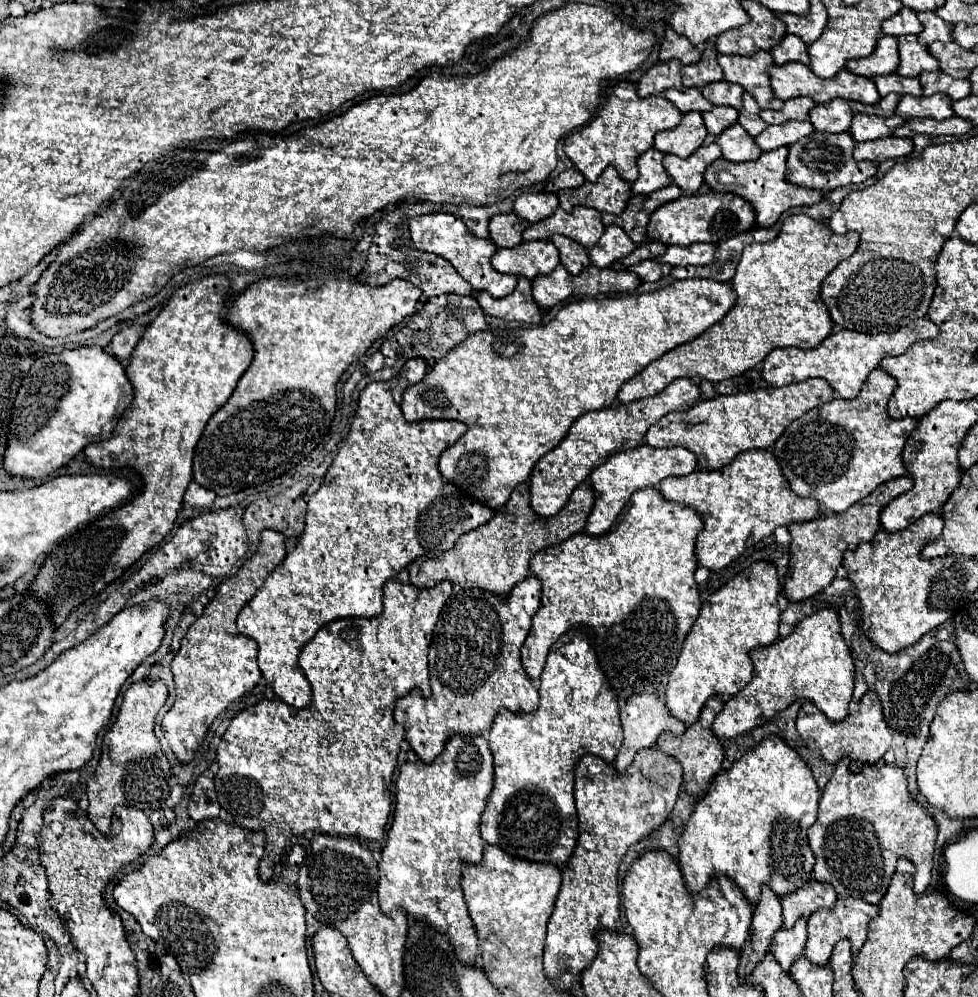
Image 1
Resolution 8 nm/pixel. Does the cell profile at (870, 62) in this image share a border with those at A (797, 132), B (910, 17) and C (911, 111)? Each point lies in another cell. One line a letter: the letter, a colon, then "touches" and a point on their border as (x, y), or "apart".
A: apart
B: touches (890, 35)
C: apart

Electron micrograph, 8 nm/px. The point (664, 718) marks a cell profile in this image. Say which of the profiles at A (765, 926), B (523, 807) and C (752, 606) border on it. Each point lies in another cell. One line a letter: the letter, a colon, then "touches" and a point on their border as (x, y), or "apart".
A: apart
B: touches (622, 733)
C: touches (671, 713)

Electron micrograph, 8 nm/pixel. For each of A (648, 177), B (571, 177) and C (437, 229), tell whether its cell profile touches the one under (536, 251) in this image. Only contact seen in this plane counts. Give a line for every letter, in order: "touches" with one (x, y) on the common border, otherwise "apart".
A: apart
B: apart
C: touches (496, 269)

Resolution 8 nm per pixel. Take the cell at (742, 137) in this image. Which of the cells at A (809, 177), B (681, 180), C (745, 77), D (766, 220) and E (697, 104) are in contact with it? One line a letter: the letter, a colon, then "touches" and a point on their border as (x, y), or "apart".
A: apart
B: touches (720, 148)
C: apart
D: touches (741, 161)
E: apart

